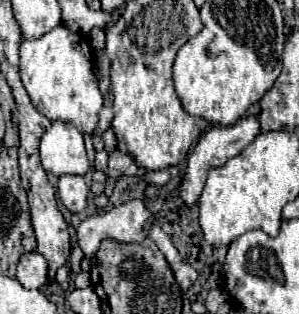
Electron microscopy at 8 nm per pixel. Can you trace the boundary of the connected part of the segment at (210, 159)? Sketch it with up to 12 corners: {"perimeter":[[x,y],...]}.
{"perimeter":[[255,116],[213,126],[187,160],[179,196],[199,202],[211,168],[223,166],[259,134]]}

